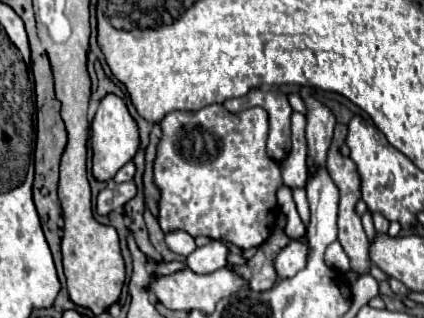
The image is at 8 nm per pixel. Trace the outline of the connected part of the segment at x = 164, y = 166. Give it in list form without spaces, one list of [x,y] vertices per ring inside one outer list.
[[[207,105],[199,111],[175,111],[161,123],[163,137],[155,159],[155,183],[161,189],[159,199],[159,223],[161,229],[183,229],[191,237],[205,235],[209,239],[223,239],[241,249],[261,245],[273,231],[279,215],[277,189],[283,185],[281,171],[275,161],[267,157],[267,113],[261,107],[253,107],[241,113],[229,113],[223,105]]]

